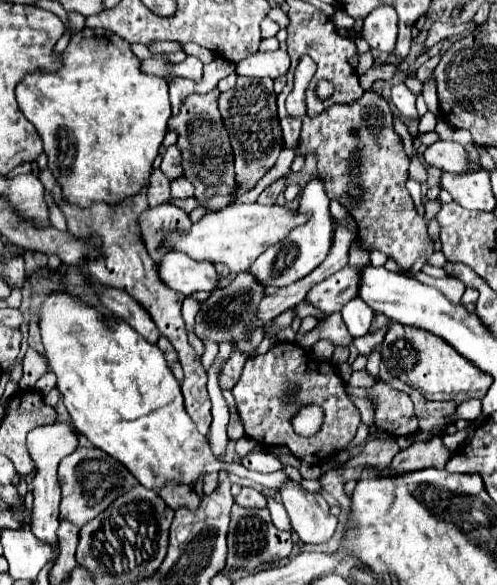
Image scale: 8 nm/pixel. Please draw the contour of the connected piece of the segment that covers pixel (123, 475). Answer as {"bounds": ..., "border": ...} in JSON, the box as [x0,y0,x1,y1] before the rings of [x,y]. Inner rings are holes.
{"bounds":[59,446,139,528],"border":[[[77,446],[77,450],[65,456],[59,464],[59,484],[63,492],[59,518],[81,528],[87,522],[91,522],[95,516],[99,516],[103,510],[107,510],[119,496],[133,490],[139,482],[121,462],[117,462],[113,456],[105,454],[103,450]]]}

